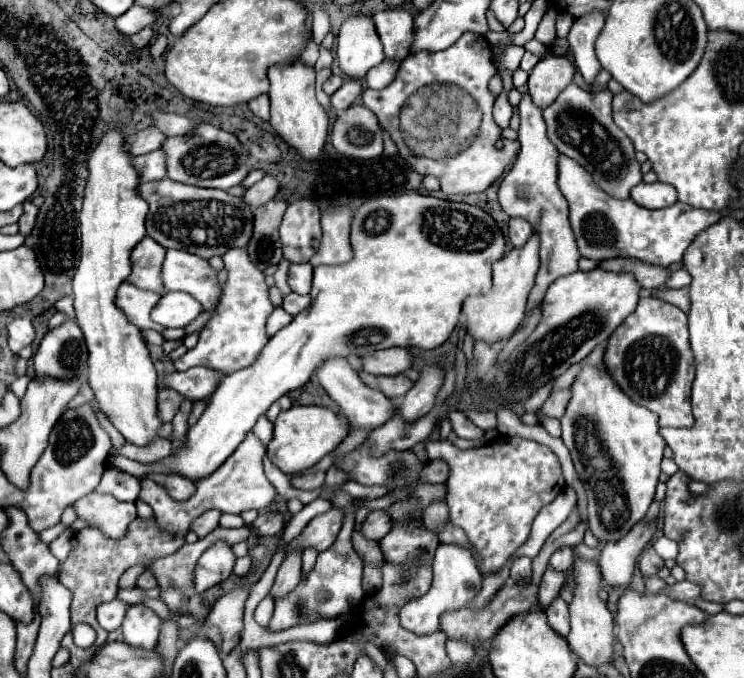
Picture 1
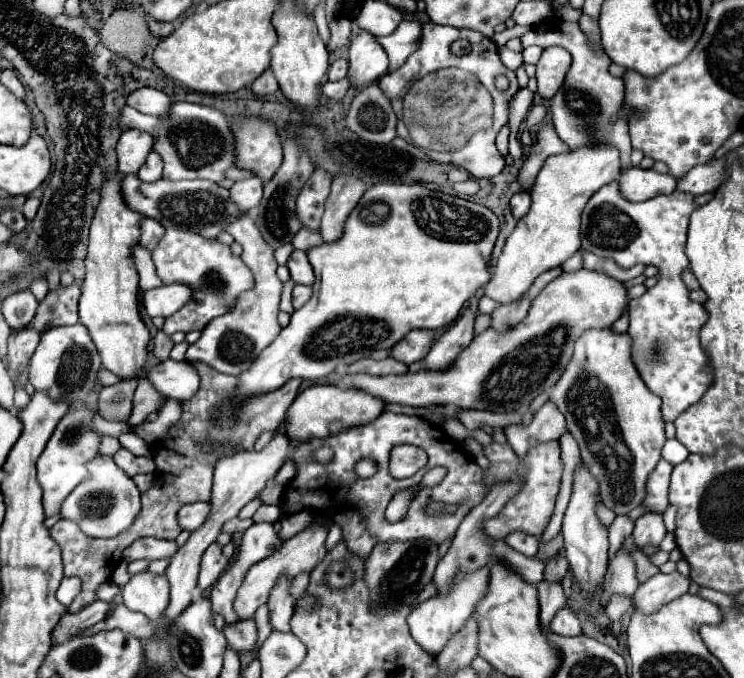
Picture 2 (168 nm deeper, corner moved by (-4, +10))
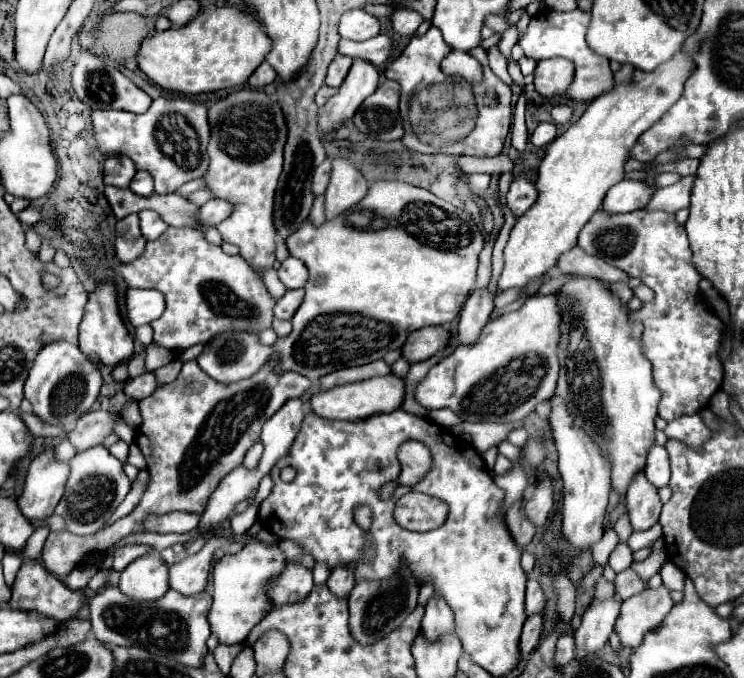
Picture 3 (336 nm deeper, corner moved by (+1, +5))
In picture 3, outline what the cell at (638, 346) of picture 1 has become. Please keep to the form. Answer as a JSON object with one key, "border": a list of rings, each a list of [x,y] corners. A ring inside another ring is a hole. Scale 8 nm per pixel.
{"border":[[[636,210],[614,216],[596,212],[582,228],[578,246],[588,254],[604,258],[628,276],[640,278],[656,294],[652,302],[630,316],[644,324],[642,344],[654,366],[654,382],[662,392],[658,414],[670,422],[678,416],[702,410],[724,378],[718,350],[726,326],[700,296],[698,282],[702,276],[692,264],[692,250],[684,226],[678,226],[674,214],[666,212]]]}

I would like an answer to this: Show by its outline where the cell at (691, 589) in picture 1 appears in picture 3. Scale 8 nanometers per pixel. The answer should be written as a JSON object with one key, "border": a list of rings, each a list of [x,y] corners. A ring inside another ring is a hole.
{"border":[[[664,586],[658,590],[646,588],[640,594],[624,600],[614,628],[620,644],[624,648],[640,646],[644,634],[656,630],[672,606],[674,602],[670,598],[670,590]]]}

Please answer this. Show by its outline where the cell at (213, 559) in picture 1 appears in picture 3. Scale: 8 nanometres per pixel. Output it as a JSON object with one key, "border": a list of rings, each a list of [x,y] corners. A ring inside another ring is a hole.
{"border":[[[236,537],[210,538],[198,554],[186,556],[180,562],[172,564],[170,580],[168,580],[170,588],[184,596],[194,596],[194,594],[206,590],[214,550],[218,550],[224,544],[231,544],[235,540]]]}

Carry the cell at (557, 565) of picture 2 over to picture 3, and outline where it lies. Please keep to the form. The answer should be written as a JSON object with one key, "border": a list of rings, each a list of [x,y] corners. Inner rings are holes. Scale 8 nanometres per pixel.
{"border":[[[528,580],[528,588],[526,588],[526,616],[534,616],[540,614],[540,610],[544,610],[546,598],[542,594],[542,588],[536,580]]]}

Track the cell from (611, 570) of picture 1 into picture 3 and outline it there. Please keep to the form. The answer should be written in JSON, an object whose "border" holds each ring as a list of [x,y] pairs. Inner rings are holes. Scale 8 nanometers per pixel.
{"border":[[[614,594],[608,600],[594,600],[592,606],[584,612],[580,628],[574,632],[576,640],[576,658],[594,656],[614,630],[622,600]]]}

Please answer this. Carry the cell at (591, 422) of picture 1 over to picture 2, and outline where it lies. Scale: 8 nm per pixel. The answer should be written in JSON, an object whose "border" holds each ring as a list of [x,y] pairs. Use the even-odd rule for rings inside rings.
{"border":[[[611,329],[585,331],[585,335],[579,337],[573,359],[553,387],[549,399],[555,401],[559,411],[565,415],[567,431],[575,437],[583,463],[599,483],[603,505],[615,515],[627,515],[635,507],[643,505],[647,495],[647,479],[661,459],[665,421],[661,417],[661,399],[645,387],[631,361],[631,339],[627,335],[617,335]]]}

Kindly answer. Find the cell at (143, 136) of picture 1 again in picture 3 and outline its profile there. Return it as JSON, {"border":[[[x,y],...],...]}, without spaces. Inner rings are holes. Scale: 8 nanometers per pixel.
{"border":[[[112,156],[104,162],[104,184],[116,186],[116,188],[128,188],[134,174],[136,174],[136,168],[130,158]]]}

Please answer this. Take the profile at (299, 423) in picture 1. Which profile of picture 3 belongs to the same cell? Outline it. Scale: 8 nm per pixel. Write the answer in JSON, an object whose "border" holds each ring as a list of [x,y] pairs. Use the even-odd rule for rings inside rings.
{"border":[[[394,374],[388,376],[376,376],[376,378],[368,378],[362,382],[354,382],[354,384],[344,384],[332,390],[324,390],[312,396],[310,404],[312,410],[328,420],[364,420],[368,416],[374,414],[382,414],[382,412],[394,412],[402,406],[404,402],[404,378],[398,378]]]}

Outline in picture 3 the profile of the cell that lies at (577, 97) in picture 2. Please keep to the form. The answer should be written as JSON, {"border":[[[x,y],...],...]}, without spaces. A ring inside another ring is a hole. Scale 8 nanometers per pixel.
{"border":[[[544,8],[544,10],[540,10],[538,14],[532,16],[526,32],[518,38],[518,46],[524,50],[526,57],[533,58],[536,61],[553,56],[562,56],[562,58],[572,60],[574,66],[576,66],[576,76],[574,76],[572,86],[566,90],[566,94],[568,94],[570,100],[584,102],[584,104],[590,104],[596,96],[612,90],[612,86],[614,86],[614,78],[612,78],[608,58],[594,54],[590,50],[590,46],[586,44],[588,18],[590,18],[590,12],[584,12],[580,8],[576,8],[572,12],[558,12],[558,10]]]}

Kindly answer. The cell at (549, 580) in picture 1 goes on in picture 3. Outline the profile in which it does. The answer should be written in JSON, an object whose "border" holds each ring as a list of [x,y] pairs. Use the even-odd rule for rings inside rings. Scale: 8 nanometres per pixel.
{"border":[[[536,614],[532,618],[526,620],[524,628],[522,628],[522,636],[520,636],[520,658],[526,658],[532,648],[538,644],[542,634],[542,614]]]}

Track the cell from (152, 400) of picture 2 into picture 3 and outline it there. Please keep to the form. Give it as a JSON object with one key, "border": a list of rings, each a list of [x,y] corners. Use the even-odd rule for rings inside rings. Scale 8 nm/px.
{"border":[[[96,410],[78,418],[74,430],[68,434],[68,440],[76,448],[76,454],[80,454],[92,446],[102,444],[108,434],[112,434],[112,414]]]}

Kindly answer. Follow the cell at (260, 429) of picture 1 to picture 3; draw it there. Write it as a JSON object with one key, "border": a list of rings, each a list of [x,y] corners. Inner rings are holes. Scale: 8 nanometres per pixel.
{"border":[[[258,442],[256,446],[252,446],[250,450],[248,450],[248,454],[246,454],[246,458],[244,458],[244,466],[246,468],[256,468],[258,466],[258,462],[260,462],[260,458],[262,458],[262,452],[264,452],[264,446]]]}

